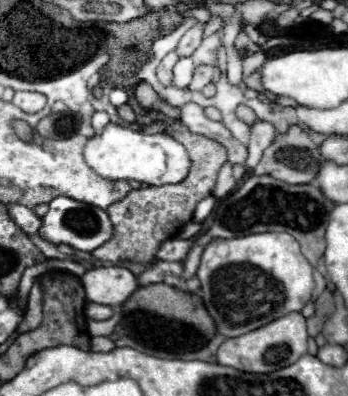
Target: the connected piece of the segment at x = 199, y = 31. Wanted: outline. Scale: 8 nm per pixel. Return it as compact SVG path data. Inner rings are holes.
M201 25L191 27L191 29L181 37L175 53L177 53L179 57L191 57L193 51L201 45L201 39L203 39L203 27L201 27Z

